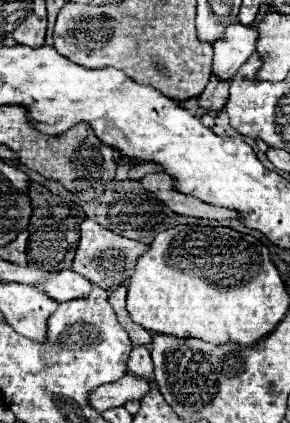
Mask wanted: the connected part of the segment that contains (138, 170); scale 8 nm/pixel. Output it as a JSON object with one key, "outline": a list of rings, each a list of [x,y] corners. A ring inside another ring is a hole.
{"outline":[[[142,163],[137,164],[131,168],[128,174],[129,180],[139,180],[147,173],[153,173],[153,172],[161,172],[163,169],[156,165],[155,163]]]}

